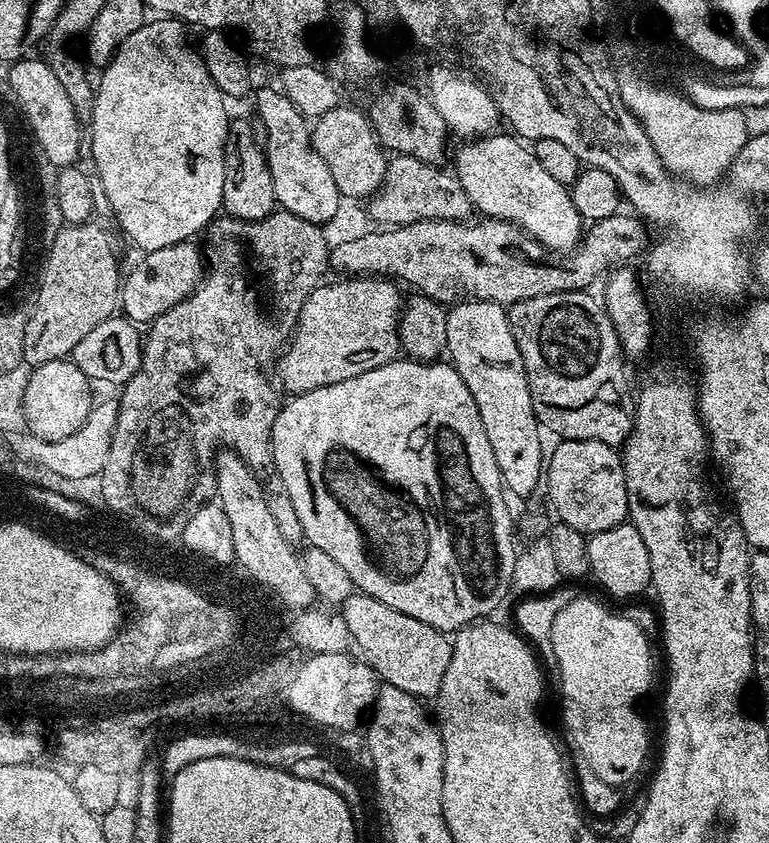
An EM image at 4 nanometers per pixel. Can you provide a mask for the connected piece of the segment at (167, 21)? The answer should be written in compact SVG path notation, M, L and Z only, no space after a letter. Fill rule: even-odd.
M176 18L149 19L141 28L134 30L126 42L122 42L120 49L112 55L109 64L105 64L99 73L100 84L95 85L92 97L92 149L90 155L96 163L95 175L98 177L98 184L104 187L104 196L120 223L120 228L140 247L144 252L162 250L162 246L174 246L193 239L195 232L203 233L213 220L217 219L221 211L224 199L222 198L222 182L224 181L224 143L230 123L230 115L224 109L226 98L214 86L214 78L210 78L210 70L206 70L204 59L200 57L199 51L188 41L189 29Z

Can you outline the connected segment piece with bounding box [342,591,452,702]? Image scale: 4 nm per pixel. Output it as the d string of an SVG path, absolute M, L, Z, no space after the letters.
M361 591L344 600L342 615L359 659L372 667L384 684L398 686L398 690L406 690L406 694L424 702L440 693L442 677L446 674L446 666L450 666L452 653L452 641L445 633Z

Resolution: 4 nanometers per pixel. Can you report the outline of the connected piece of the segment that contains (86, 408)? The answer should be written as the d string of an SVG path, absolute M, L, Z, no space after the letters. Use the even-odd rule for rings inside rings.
M71 358L35 365L26 382L27 431L38 440L70 438L70 434L74 434L74 430L86 422L93 408L92 388L93 381L82 374L82 370L78 370Z

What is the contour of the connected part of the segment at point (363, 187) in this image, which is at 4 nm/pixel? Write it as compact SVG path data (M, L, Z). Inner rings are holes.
M341 106L322 114L311 125L312 149L326 162L326 170L334 177L341 196L353 196L363 201L371 198L384 181L389 157L372 131L372 121L363 111ZM385 155L385 156L384 156Z

